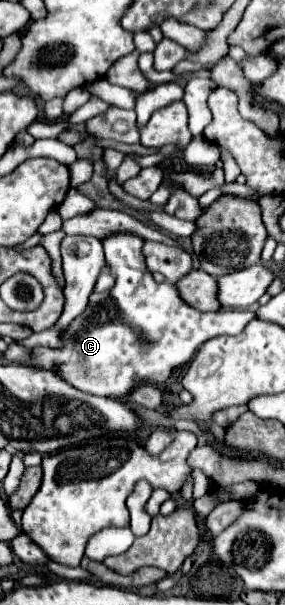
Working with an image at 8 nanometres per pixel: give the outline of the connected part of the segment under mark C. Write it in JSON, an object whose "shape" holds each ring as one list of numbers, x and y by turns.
{"shape":[[118,233,112,235,110,239,104,239,104,253,106,253,106,263,116,271,116,283,110,291,104,293,92,293,90,303,86,305,86,311,70,323,66,329,66,335,62,335,64,347,52,349,52,347,32,347,30,349,30,359,24,363,16,363,22,367,30,369,42,369,42,371,54,371,62,381,70,383,72,387,100,395,100,397,112,397,120,399,130,395,140,383,150,383,150,385,160,385,170,379,172,371,188,363,192,355,198,351,202,343,208,339,220,337,220,335,238,335,242,329,252,321,256,315,250,309,240,309,240,311,230,311,230,309,220,309,214,313,202,313,194,307,190,307,178,293,176,285,170,283,156,283,152,279,152,273,146,267,144,255,142,255,142,239,132,233]]}

